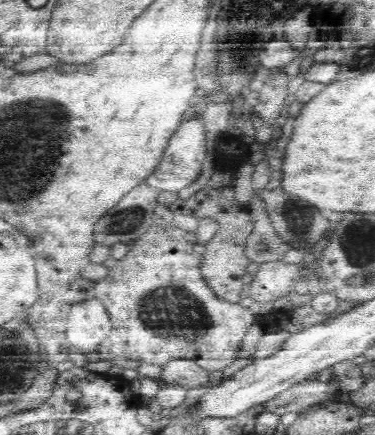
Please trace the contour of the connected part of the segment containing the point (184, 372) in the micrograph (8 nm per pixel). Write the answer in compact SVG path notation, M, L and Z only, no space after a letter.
M177 358L161 367L157 380L161 379L167 385L189 390L208 383L208 372L189 358Z

